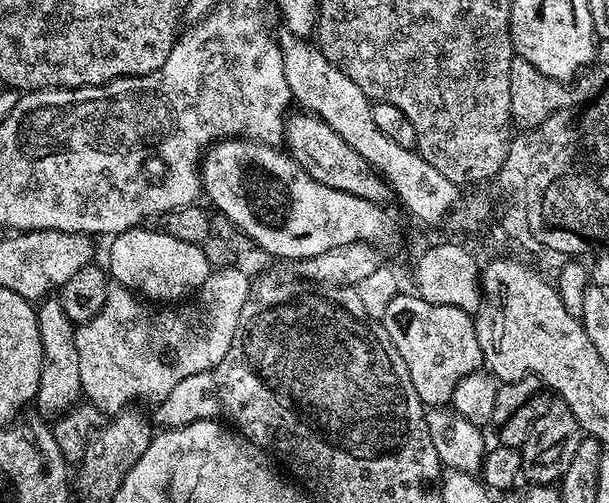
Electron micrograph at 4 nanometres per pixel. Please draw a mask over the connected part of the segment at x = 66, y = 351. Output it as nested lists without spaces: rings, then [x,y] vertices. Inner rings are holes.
[[[57,299],[42,300],[36,310],[39,337],[43,339],[43,371],[35,409],[42,413],[38,413],[42,418],[58,419],[64,417],[83,397],[79,379],[79,347],[75,347],[76,328]]]

